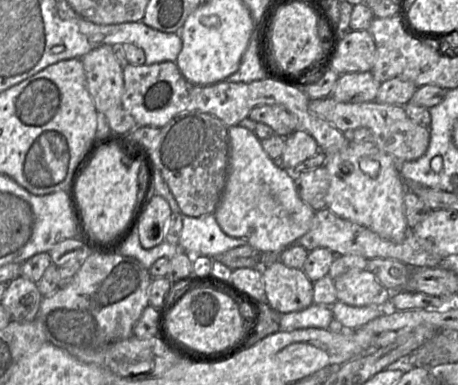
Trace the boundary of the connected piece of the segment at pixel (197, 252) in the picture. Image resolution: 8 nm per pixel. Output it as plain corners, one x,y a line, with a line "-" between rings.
213,213
200,217
182,216
182,231
179,246
190,256
215,258
230,249
247,245
247,239
225,234

